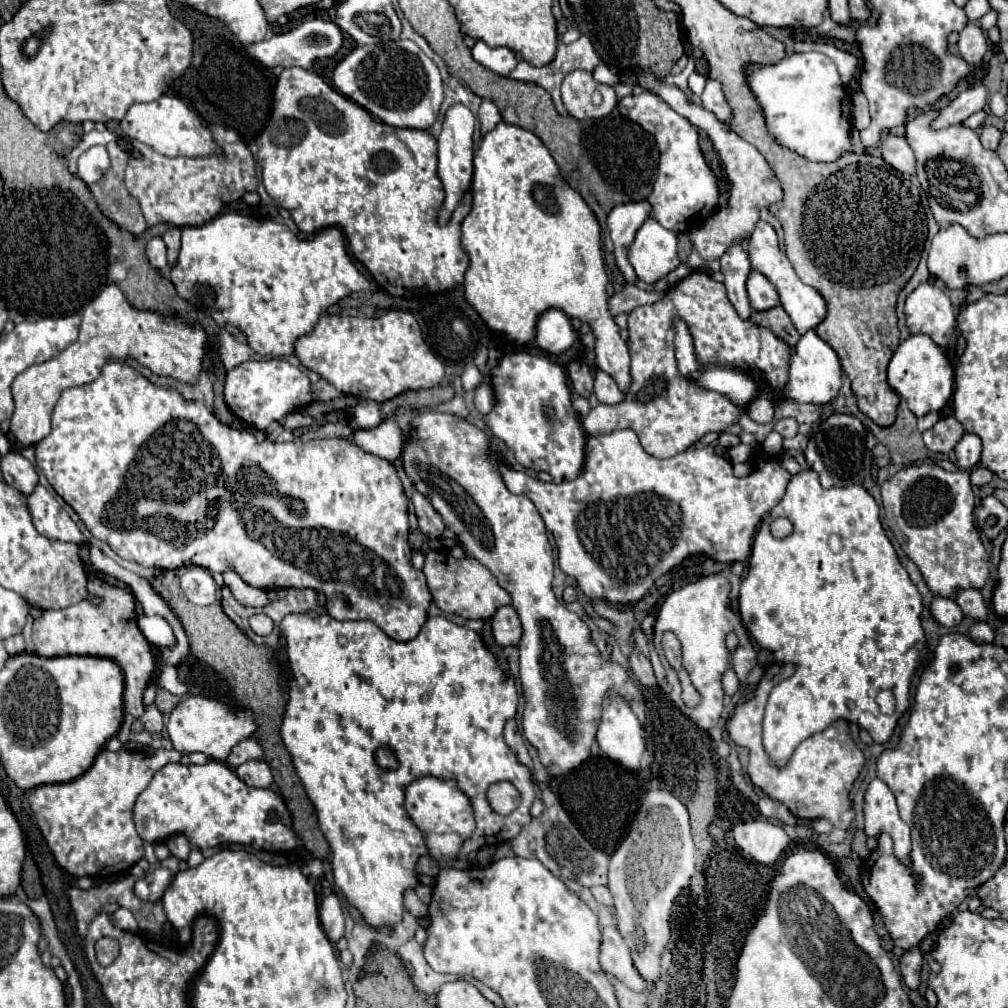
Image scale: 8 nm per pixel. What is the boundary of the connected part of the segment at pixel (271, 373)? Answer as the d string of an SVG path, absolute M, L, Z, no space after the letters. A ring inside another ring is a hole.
M270 359L246 361L234 367L226 377L224 399L236 417L264 431L272 421L282 421L288 413L310 405L314 401L314 393L306 373L282 359Z

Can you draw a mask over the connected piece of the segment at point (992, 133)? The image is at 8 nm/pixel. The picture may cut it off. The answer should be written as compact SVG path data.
M984 125L980 131L980 141L986 149L996 149L1000 143L1000 131L992 125Z

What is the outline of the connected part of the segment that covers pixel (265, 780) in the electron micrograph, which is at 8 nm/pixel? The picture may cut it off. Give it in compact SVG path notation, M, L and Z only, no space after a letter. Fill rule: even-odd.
M260 759L246 761L240 767L236 767L236 775L250 787L270 787L272 783L272 771Z

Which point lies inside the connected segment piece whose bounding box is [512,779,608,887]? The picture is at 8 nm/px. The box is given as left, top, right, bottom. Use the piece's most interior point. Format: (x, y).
(552, 838)

